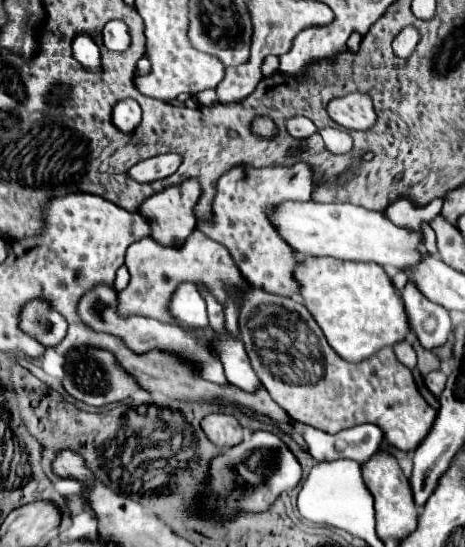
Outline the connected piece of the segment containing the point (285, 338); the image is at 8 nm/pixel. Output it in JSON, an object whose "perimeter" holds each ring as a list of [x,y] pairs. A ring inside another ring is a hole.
{"perimeter":[[[247,285],[243,291],[237,289],[227,289],[227,293],[235,295],[241,293],[241,309],[239,309],[239,331],[241,339],[245,343],[247,355],[251,359],[251,365],[255,373],[259,375],[263,387],[269,391],[271,399],[279,403],[293,419],[307,423],[311,427],[323,429],[327,433],[339,433],[343,429],[349,429],[353,425],[361,423],[373,423],[383,431],[383,441],[389,447],[401,449],[401,451],[415,451],[427,433],[431,431],[437,409],[433,409],[423,395],[419,393],[411,371],[397,361],[395,353],[391,347],[383,347],[375,355],[371,355],[365,361],[359,363],[349,363],[341,359],[327,343],[323,331],[319,325],[311,319],[311,313],[305,311],[305,307],[291,299],[291,297],[281,297],[269,291],[263,291],[259,287]]]}

